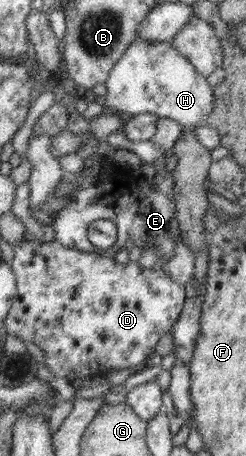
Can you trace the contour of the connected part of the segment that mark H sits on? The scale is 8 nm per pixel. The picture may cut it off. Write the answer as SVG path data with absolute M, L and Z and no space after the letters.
M136 39L104 82L106 92L100 102L106 111L132 115L151 113L171 118L181 126L200 126L213 110L212 86L179 53L171 42L149 44Z

